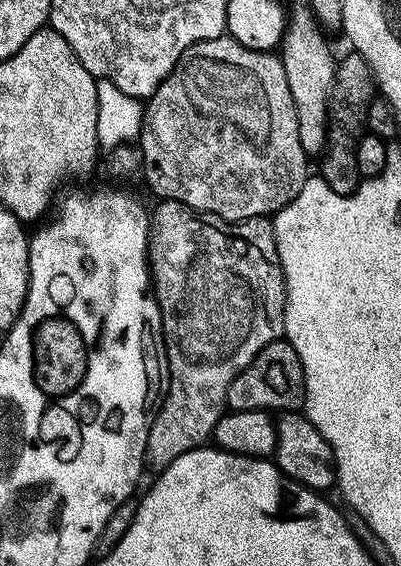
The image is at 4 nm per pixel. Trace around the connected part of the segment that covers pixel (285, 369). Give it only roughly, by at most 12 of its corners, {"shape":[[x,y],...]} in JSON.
{"shape":[[284,338],[229,384],[234,412],[298,411],[305,372]]}

